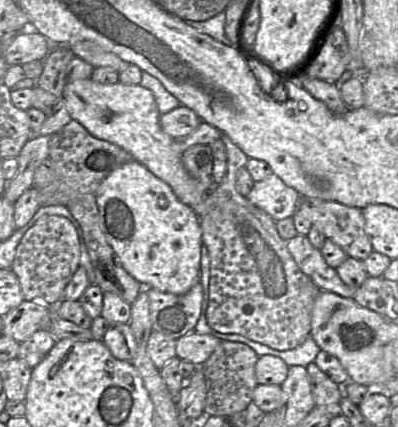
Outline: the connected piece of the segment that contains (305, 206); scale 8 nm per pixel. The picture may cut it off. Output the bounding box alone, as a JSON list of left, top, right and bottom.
[297,197,374,261]

